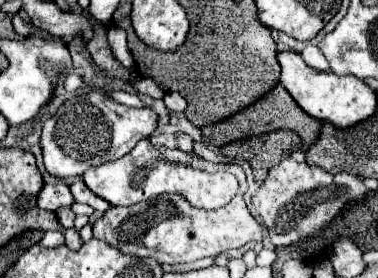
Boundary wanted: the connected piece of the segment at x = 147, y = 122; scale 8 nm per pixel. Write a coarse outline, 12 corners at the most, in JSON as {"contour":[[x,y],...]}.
{"contour":[[104,89],[42,125],[44,165],[80,177],[156,129],[156,113]]}

